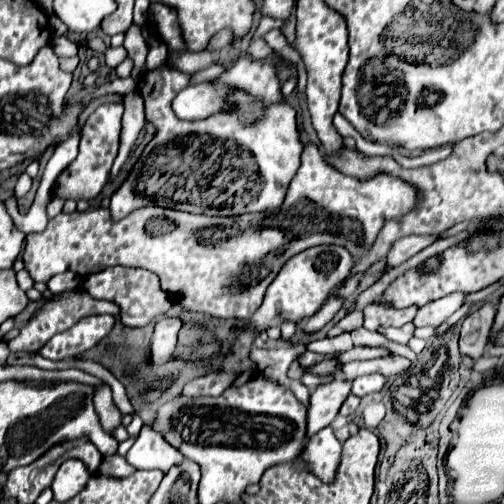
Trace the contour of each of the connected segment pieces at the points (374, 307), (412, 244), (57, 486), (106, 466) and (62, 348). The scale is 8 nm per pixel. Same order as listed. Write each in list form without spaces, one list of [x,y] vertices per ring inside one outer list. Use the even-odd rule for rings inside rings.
[[[375,302],[371,306],[367,306],[363,310],[365,314],[365,322],[363,326],[367,330],[379,330],[379,328],[387,328],[387,326],[403,326],[407,322],[413,322],[415,314],[417,314],[417,306],[409,306],[405,310],[397,310],[393,306],[387,306],[387,304],[381,304],[381,302]]]
[[[407,236],[403,240],[397,240],[389,252],[389,258],[387,262],[391,266],[399,266],[403,264],[405,260],[409,260],[413,254],[417,254],[419,250],[423,250],[425,246],[433,244],[435,236]]]
[[[67,460],[65,464],[61,464],[61,468],[53,478],[53,484],[51,484],[53,498],[57,502],[67,502],[81,488],[85,488],[89,478],[91,478],[89,470],[85,468],[85,464],[81,464],[81,460]]]
[[[113,454],[113,456],[105,456],[99,470],[97,470],[101,476],[115,476],[115,478],[125,478],[125,476],[131,476],[133,472],[137,472],[137,468],[131,468],[129,462],[123,460],[123,456],[119,454]]]
[[[103,314],[103,316],[87,316],[85,320],[79,320],[73,328],[53,336],[49,344],[45,344],[37,354],[49,360],[65,360],[69,356],[79,356],[85,350],[93,348],[97,342],[101,342],[115,324],[115,316]]]

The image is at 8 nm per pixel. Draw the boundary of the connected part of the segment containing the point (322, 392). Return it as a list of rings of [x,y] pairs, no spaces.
[[[339,376],[333,382],[319,384],[311,392],[311,404],[307,412],[309,436],[313,436],[315,432],[319,432],[321,428],[329,426],[335,420],[341,404],[347,400],[349,394],[351,394],[351,382]]]

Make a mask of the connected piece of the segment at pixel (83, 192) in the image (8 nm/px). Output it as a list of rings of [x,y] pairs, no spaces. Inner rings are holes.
[[[103,104],[99,106],[85,122],[81,132],[79,156],[55,178],[51,194],[53,198],[63,200],[93,200],[99,196],[103,186],[109,180],[109,172],[119,148],[119,132],[121,132],[121,116],[123,104]]]

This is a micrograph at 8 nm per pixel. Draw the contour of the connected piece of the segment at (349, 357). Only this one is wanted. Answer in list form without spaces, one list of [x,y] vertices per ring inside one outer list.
[[[354,346],[352,349],[340,354],[338,360],[341,365],[344,365],[354,360],[384,357],[389,354],[390,351],[384,347]]]

